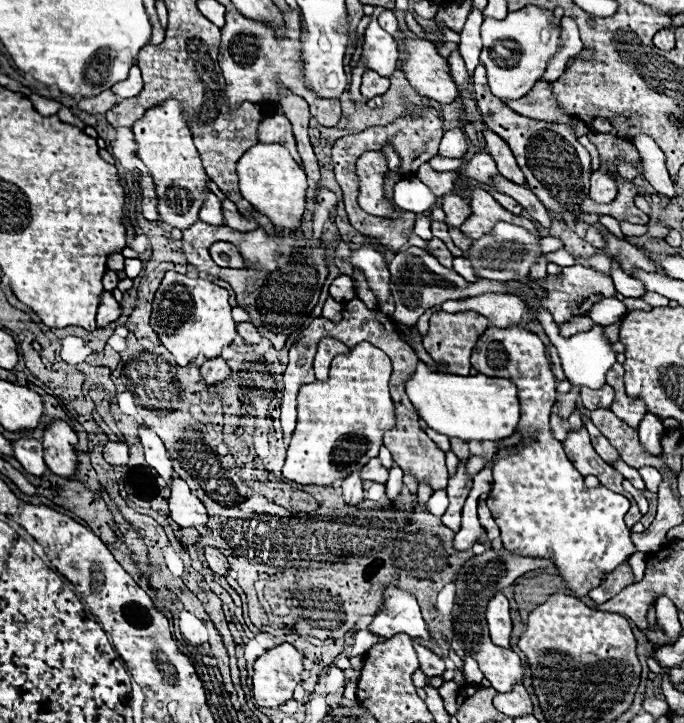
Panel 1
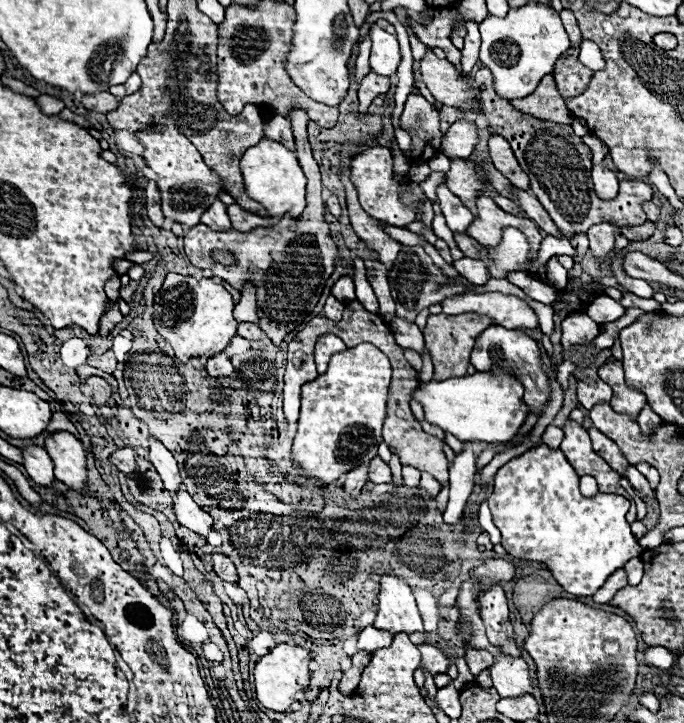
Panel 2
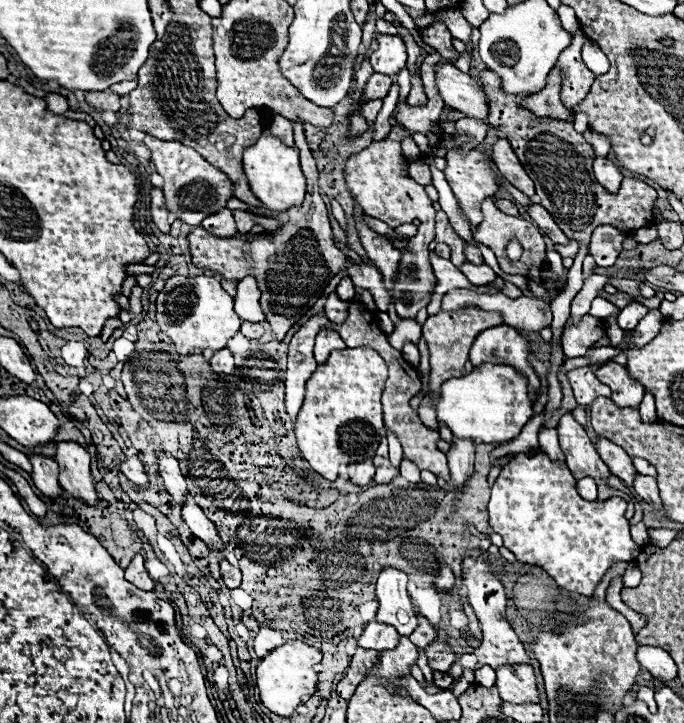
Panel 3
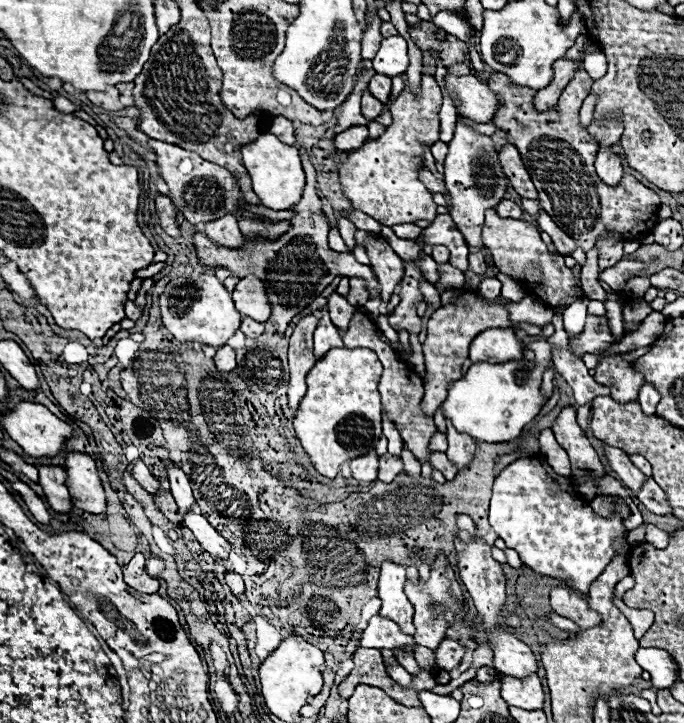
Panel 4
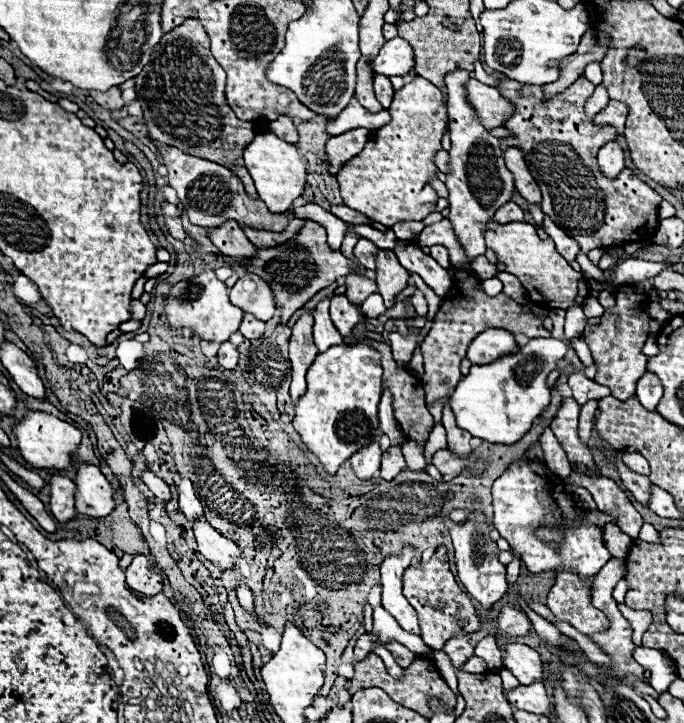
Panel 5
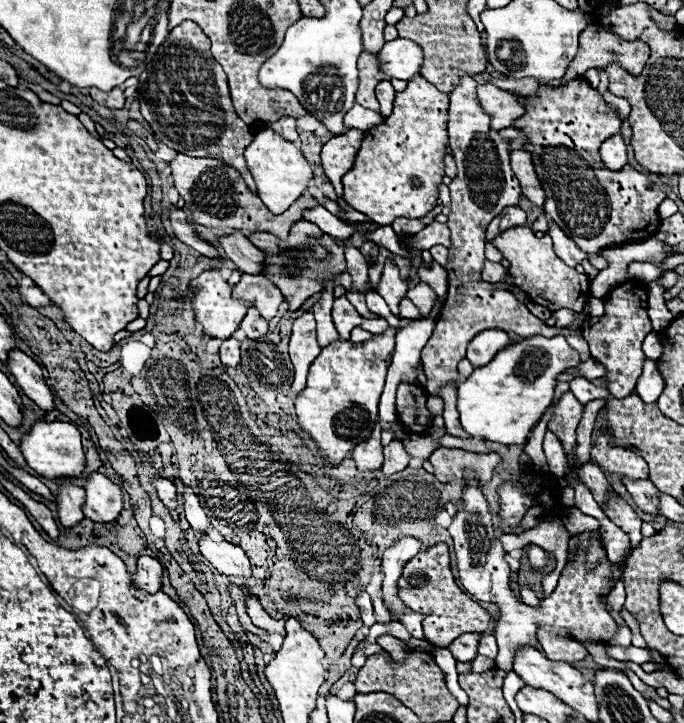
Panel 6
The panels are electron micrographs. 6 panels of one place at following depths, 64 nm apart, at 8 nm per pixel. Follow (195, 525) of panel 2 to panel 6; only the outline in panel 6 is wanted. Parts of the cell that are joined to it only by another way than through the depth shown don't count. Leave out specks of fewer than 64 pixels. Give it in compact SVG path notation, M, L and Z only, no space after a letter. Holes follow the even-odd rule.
M210 528L210 532L200 534L200 554L224 576L228 576L230 582L236 582L244 590L248 590L250 582L250 560L246 552L230 544L222 538L222 534L216 528Z

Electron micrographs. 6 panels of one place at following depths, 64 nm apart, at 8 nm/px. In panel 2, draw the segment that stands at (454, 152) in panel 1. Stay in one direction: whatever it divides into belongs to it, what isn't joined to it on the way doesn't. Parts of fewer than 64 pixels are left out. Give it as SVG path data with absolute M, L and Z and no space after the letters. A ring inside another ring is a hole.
M454 122L442 138L440 152L448 158L468 158L478 144L478 130L474 122Z

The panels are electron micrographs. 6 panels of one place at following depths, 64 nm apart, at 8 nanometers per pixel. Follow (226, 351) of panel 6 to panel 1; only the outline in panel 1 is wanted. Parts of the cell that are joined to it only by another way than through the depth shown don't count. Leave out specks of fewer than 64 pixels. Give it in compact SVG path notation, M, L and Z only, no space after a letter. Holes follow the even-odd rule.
M222 358L206 360L200 366L200 376L206 380L206 384L214 386L214 384L218 384L218 382L222 382L222 380L226 380L230 376L230 368Z

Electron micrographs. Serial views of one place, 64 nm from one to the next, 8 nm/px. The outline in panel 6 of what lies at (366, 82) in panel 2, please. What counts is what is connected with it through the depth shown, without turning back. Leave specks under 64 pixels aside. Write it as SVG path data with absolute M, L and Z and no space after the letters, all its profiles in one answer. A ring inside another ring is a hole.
M380 80L380 82L376 84L376 98L378 98L378 102L380 102L380 114L390 116L394 92L396 92L396 90L392 88L392 84L390 84L388 80Z

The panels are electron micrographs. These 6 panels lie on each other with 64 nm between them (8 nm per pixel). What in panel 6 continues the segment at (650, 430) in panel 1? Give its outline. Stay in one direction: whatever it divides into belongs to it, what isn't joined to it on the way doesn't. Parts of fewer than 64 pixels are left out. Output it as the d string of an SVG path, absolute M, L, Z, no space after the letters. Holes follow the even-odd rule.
M646 360L644 372L636 384L636 394L642 398L644 404L654 404L658 400L658 396L662 394L662 390L664 390L664 382L662 382L660 372L656 372L656 362Z

